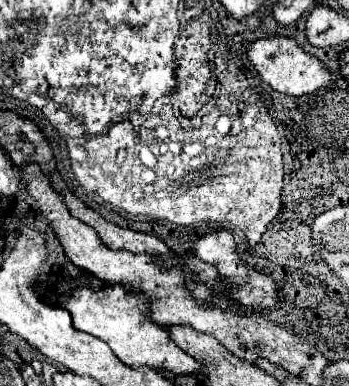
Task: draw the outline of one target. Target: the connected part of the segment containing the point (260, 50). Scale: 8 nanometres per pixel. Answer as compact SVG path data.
M267 36L267 38L259 38L255 42L251 42L247 46L247 58L253 64L253 68L257 70L257 74L277 92L281 94L289 94L289 96L303 96L303 94L311 94L315 90L319 90L321 86L327 86L333 78L331 74L325 70L325 66L303 52L301 46L297 46L295 40L285 38L285 36Z

